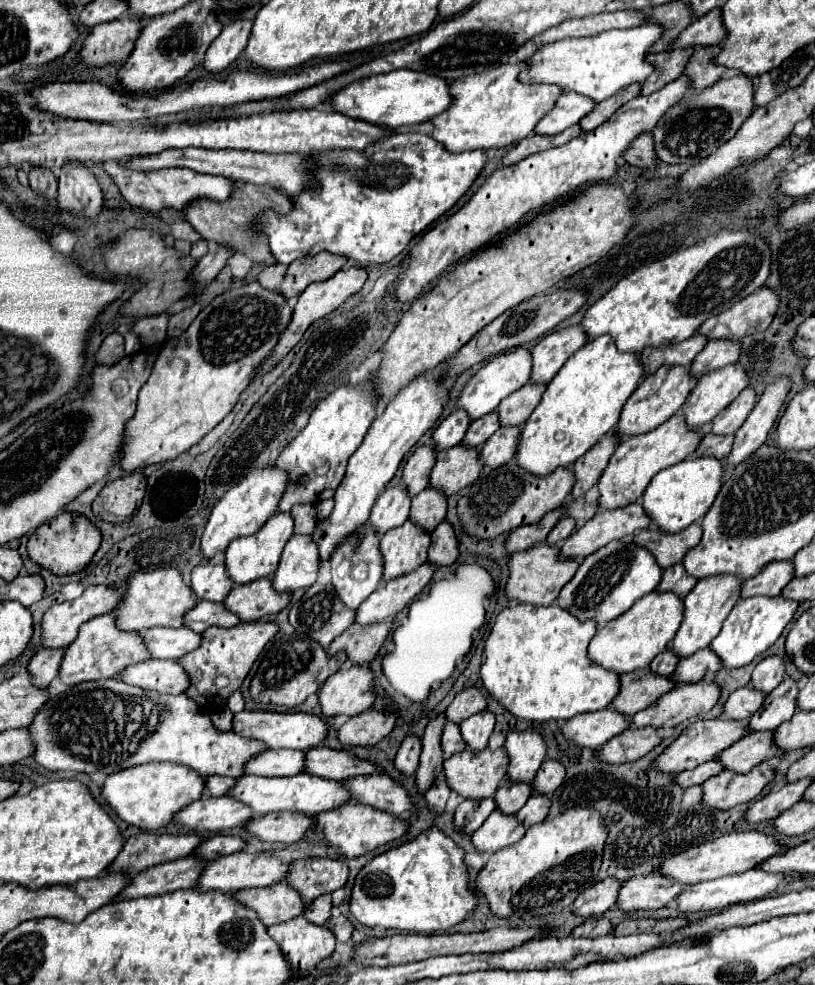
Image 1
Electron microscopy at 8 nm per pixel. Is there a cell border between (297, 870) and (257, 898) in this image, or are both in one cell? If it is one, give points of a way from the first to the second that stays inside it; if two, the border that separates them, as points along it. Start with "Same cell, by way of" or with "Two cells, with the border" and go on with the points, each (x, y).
Two cells, with the border (283, 882), (286, 882), (288, 885), (290, 885), (290, 887), (293, 887), (300, 894), (301, 900), (304, 902), (305, 906)

